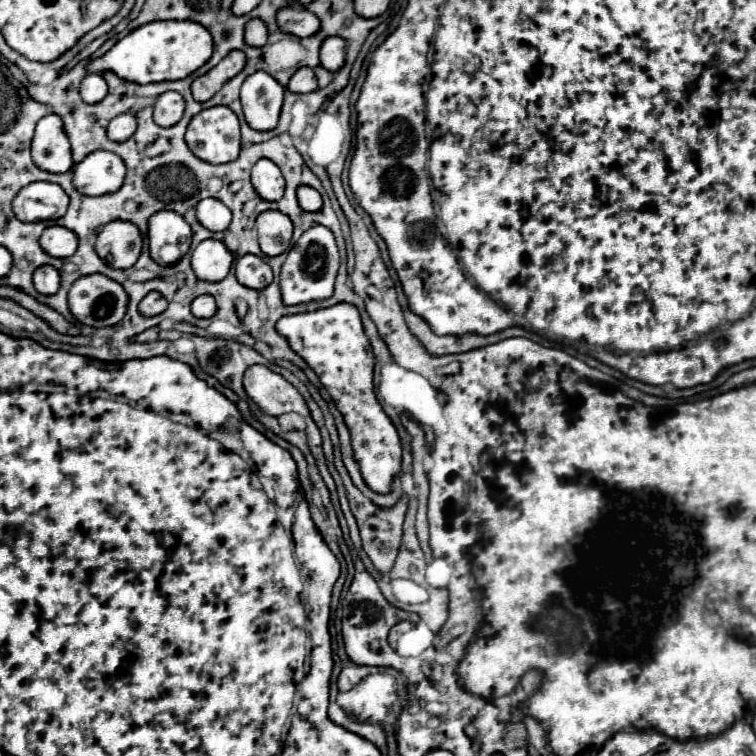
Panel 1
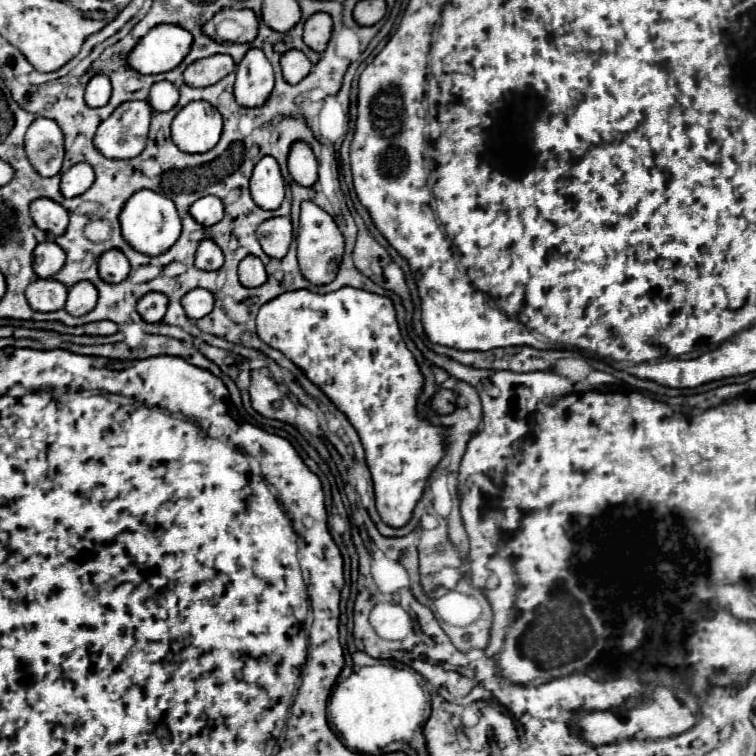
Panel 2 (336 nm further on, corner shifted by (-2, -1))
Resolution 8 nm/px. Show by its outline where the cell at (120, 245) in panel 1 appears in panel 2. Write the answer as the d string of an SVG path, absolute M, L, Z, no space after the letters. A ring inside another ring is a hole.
M109 249L99 257L99 275L107 283L119 283L129 275L129 261L123 251L119 249Z

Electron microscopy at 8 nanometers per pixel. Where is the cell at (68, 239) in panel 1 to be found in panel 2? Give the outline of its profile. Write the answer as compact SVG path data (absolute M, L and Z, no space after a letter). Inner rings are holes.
M43 241L35 247L35 261L33 269L37 277L49 279L53 277L65 263L65 253L63 247L59 247L55 241Z

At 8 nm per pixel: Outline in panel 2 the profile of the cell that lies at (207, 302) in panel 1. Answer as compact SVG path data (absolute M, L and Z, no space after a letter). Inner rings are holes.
M193 289L181 299L181 305L183 305L187 317L197 321L197 319L201 319L201 317L211 313L211 309L215 305L215 297L207 289Z

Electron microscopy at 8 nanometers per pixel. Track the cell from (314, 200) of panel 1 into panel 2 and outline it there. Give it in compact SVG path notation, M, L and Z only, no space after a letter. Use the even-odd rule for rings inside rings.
M299 141L291 147L289 173L293 181L303 187L313 187L317 183L317 161L307 143Z

